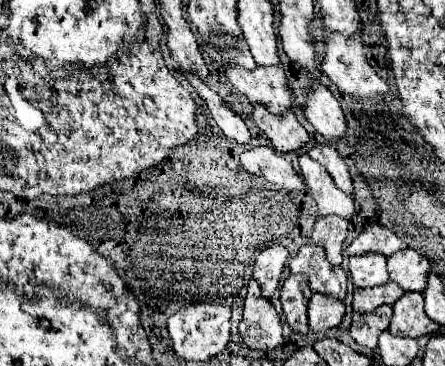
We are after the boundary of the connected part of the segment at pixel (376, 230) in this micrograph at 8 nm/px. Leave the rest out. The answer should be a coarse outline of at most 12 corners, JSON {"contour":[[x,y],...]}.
{"contour":[[368,225],[348,247],[350,255],[390,257],[408,245],[382,225]]}

